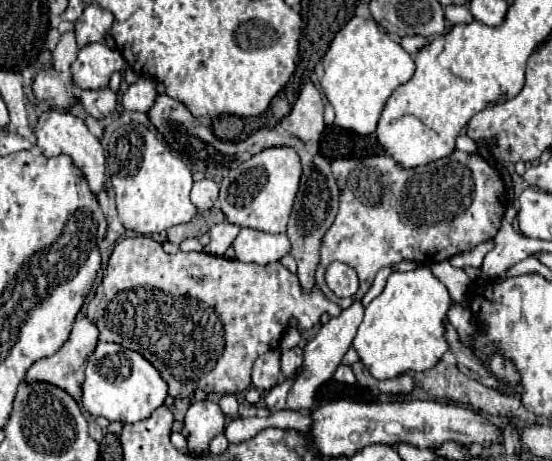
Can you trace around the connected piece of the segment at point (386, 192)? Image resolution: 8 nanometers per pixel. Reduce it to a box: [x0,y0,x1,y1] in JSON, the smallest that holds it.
[316,149,506,307]

